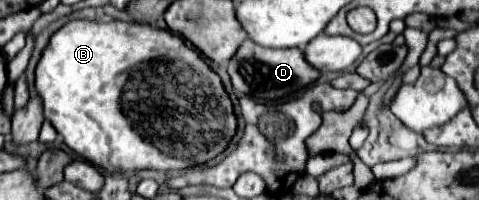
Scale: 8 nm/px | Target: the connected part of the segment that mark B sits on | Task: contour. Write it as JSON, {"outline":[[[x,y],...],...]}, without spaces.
{"outline":[[[75,19],[57,29],[47,47],[41,53],[41,59],[35,67],[35,89],[37,95],[43,101],[43,115],[45,119],[55,127],[55,131],[63,137],[65,145],[73,149],[77,155],[83,159],[103,167],[105,171],[137,171],[137,169],[159,169],[159,171],[171,171],[171,169],[187,169],[195,165],[203,165],[211,159],[215,159],[231,141],[237,129],[237,117],[233,113],[233,105],[229,101],[229,95],[225,93],[221,79],[217,73],[211,71],[211,67],[199,57],[199,53],[191,47],[185,45],[185,41],[167,31],[167,29],[157,29],[151,25],[143,23],[133,23],[133,21],[91,21],[91,19]]]}

